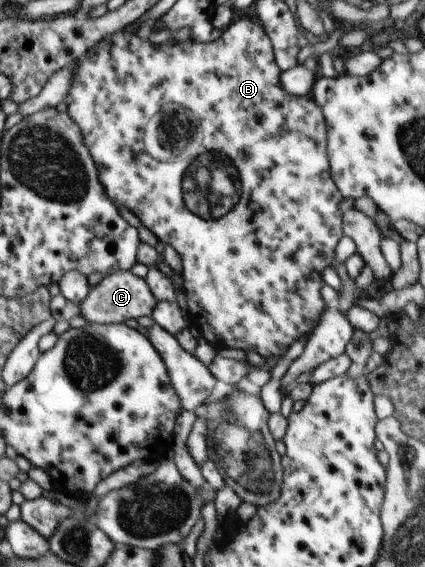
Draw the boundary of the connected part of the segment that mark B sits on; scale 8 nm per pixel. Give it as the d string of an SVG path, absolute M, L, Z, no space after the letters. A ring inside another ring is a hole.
M253 17L233 20L229 26L223 28L221 37L209 43L195 43L190 38L183 43L168 40L161 45L153 45L149 40L146 42L138 38L135 33L120 31L101 40L87 55L77 61L73 85L64 101L67 104L66 114L81 130L84 144L98 168L99 181L105 188L106 194L117 207L128 208L159 241L171 246L181 256L183 290L187 299L190 326L195 326L202 338L215 350L236 348L242 351L254 350L261 357L273 355L283 357L295 340L306 333L311 334L327 306L320 296L320 289L325 284L321 278L321 271L333 267L335 247L339 239L344 236L342 211L339 209L339 202L343 196L330 176L330 165L326 154L326 121L319 106L312 102L310 96L290 96L282 90L281 74L282 71L274 60L271 42ZM225 154L235 164L241 183L237 177L233 184L226 168L225 171L207 168L207 164L223 164L219 161L223 160L220 157Z

